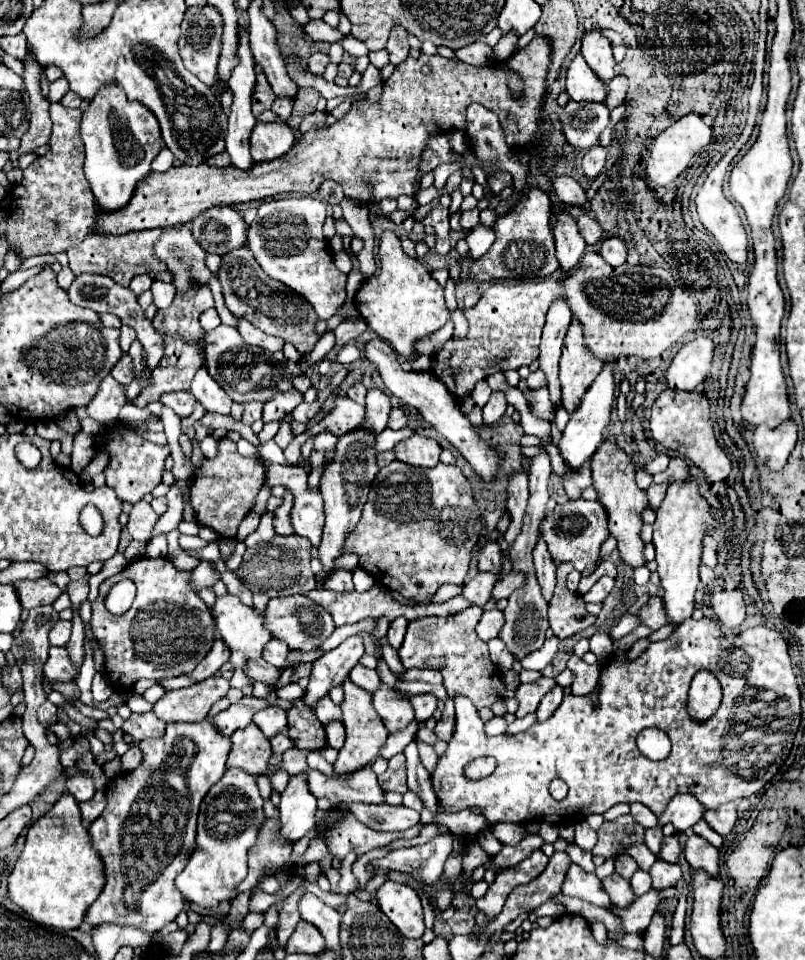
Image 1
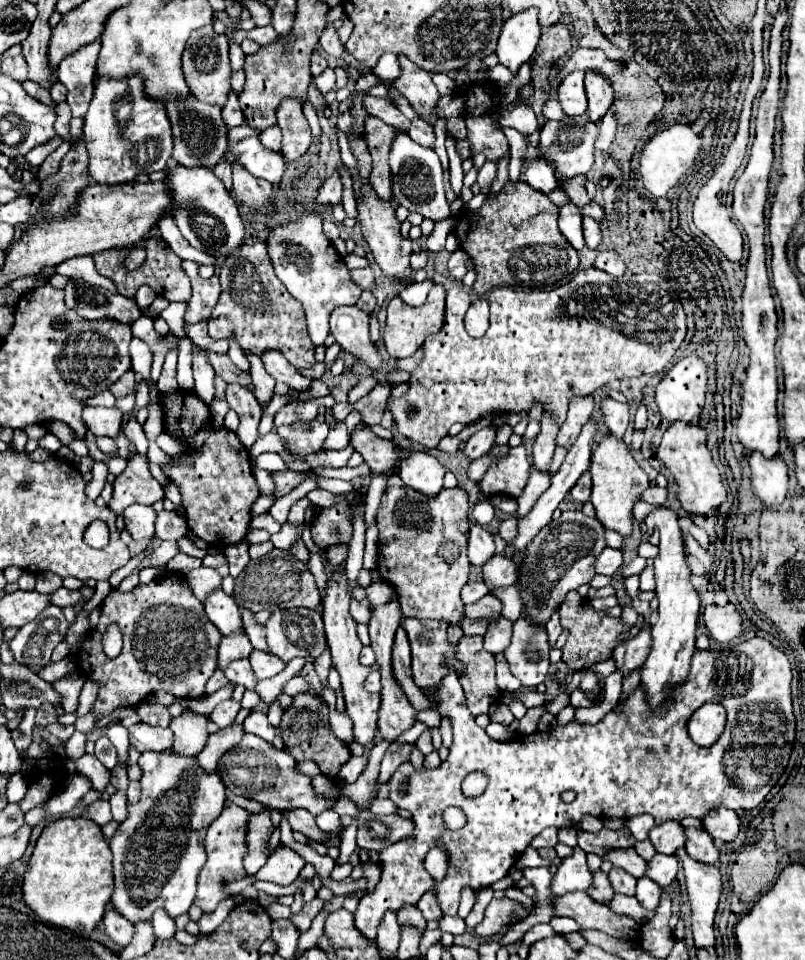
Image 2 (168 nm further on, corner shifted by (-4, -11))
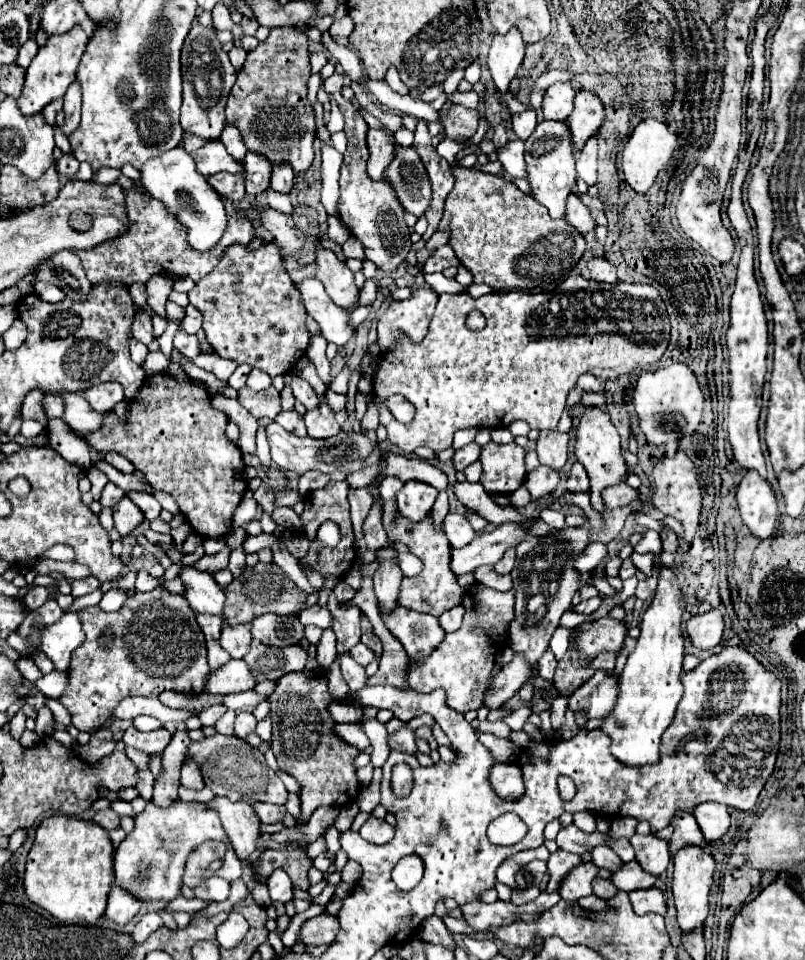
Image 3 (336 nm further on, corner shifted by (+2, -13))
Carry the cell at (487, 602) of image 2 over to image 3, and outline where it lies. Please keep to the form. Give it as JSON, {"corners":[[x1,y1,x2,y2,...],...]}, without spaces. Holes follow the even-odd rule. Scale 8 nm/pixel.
{"corners":[[454,606,454,610,448,610,446,614,442,614,438,620,440,620,440,626,444,628,444,632,456,632,462,626,464,612,466,610,462,610,462,606]]}

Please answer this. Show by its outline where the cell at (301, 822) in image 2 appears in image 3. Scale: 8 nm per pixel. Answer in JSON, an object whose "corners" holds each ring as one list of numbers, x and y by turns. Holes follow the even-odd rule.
{"corners":[[256,802,254,810,256,810,260,822,264,822,264,824,282,822,282,818,286,814,286,806,274,806,274,804,266,804,266,802]]}

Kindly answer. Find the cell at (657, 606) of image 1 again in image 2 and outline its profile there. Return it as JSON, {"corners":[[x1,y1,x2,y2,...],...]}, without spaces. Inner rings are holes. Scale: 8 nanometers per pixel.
{"corners":[[644,626,632,640,628,640,628,644,620,644,620,648,616,648,612,658,616,662,616,670,622,672,622,676,630,676,644,664,644,656,648,656,648,648,652,642,648,632,650,626]]}

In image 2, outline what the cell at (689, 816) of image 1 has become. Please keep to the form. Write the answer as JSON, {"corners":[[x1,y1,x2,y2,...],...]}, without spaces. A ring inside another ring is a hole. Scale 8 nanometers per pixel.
{"corners":[[678,822,660,824,648,832,648,840,652,842,656,852,670,856,670,854,676,854,676,850,684,846,684,828]]}

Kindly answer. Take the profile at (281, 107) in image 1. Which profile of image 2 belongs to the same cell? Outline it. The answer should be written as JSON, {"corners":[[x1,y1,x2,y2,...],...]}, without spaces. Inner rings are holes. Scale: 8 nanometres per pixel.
{"corners":[[268,128,258,138,260,138,260,144,264,144,266,150,272,150,272,152,280,150,280,128]]}

